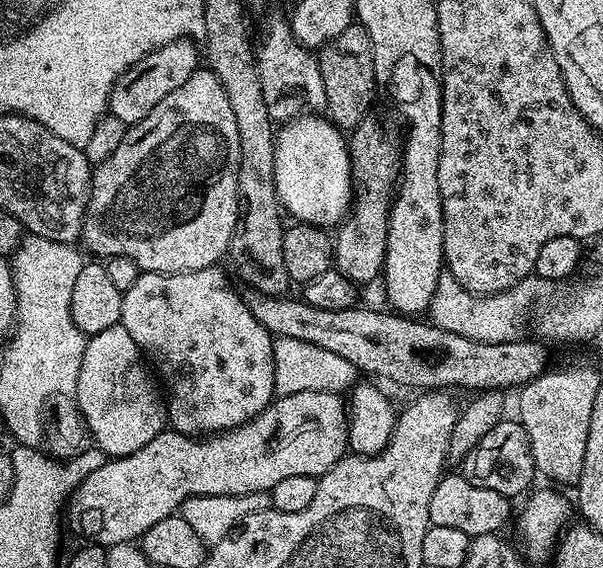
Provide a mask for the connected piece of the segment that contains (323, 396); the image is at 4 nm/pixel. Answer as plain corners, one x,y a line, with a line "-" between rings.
294,392
293,394
281,394
263,410
258,416
254,416
246,424
235,426
233,430
217,432
211,436
193,436
190,434
180,434
171,428
166,428
150,444
138,448
138,452
127,454
121,458
108,458
102,468
94,468
82,484
76,486
72,497
68,499
66,507
66,526
76,534
81,534
81,539
97,546
109,547
117,546
123,542
135,543
146,532
146,528
151,528
158,524
158,520
166,520
170,515
177,513
180,505
190,496
226,496
227,494
259,494
261,492
271,492
274,484
279,484
282,480
287,480
290,476
310,476
319,479
321,474
326,473
338,460
349,453
348,449
348,407
345,399
338,394
330,392

